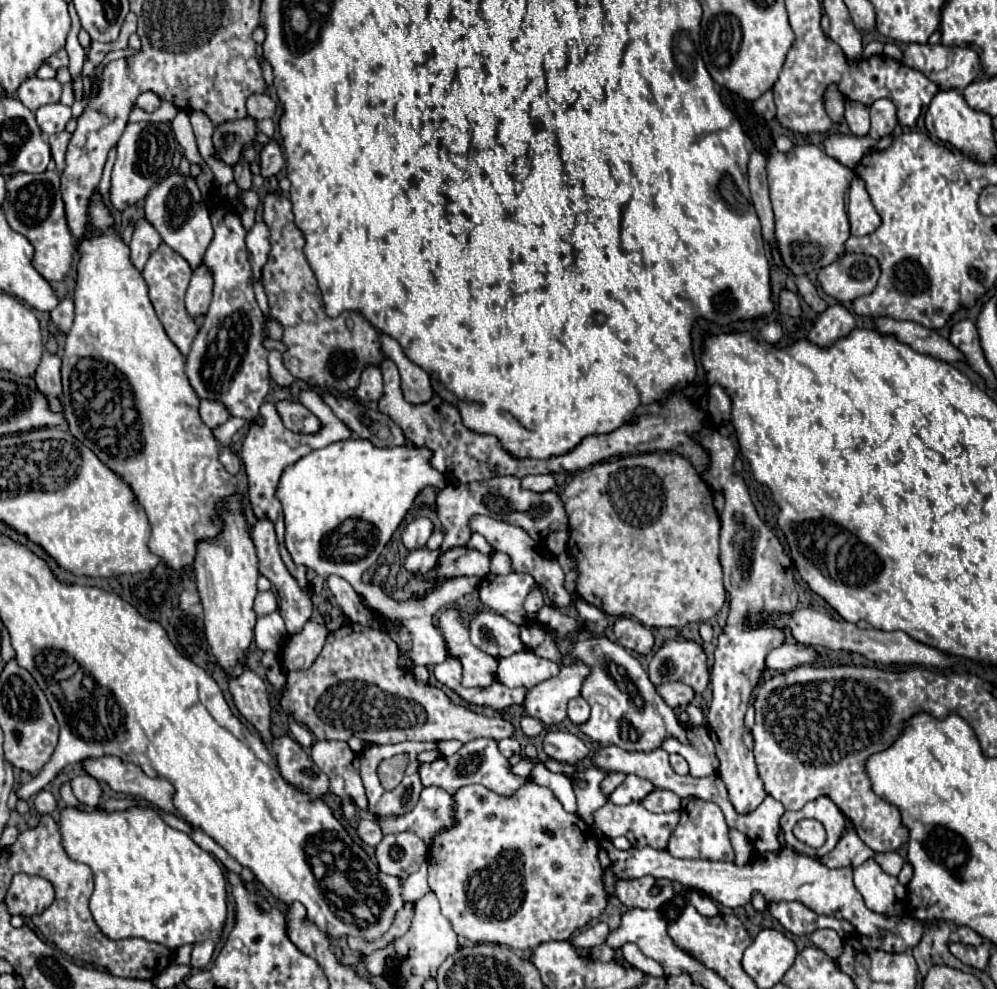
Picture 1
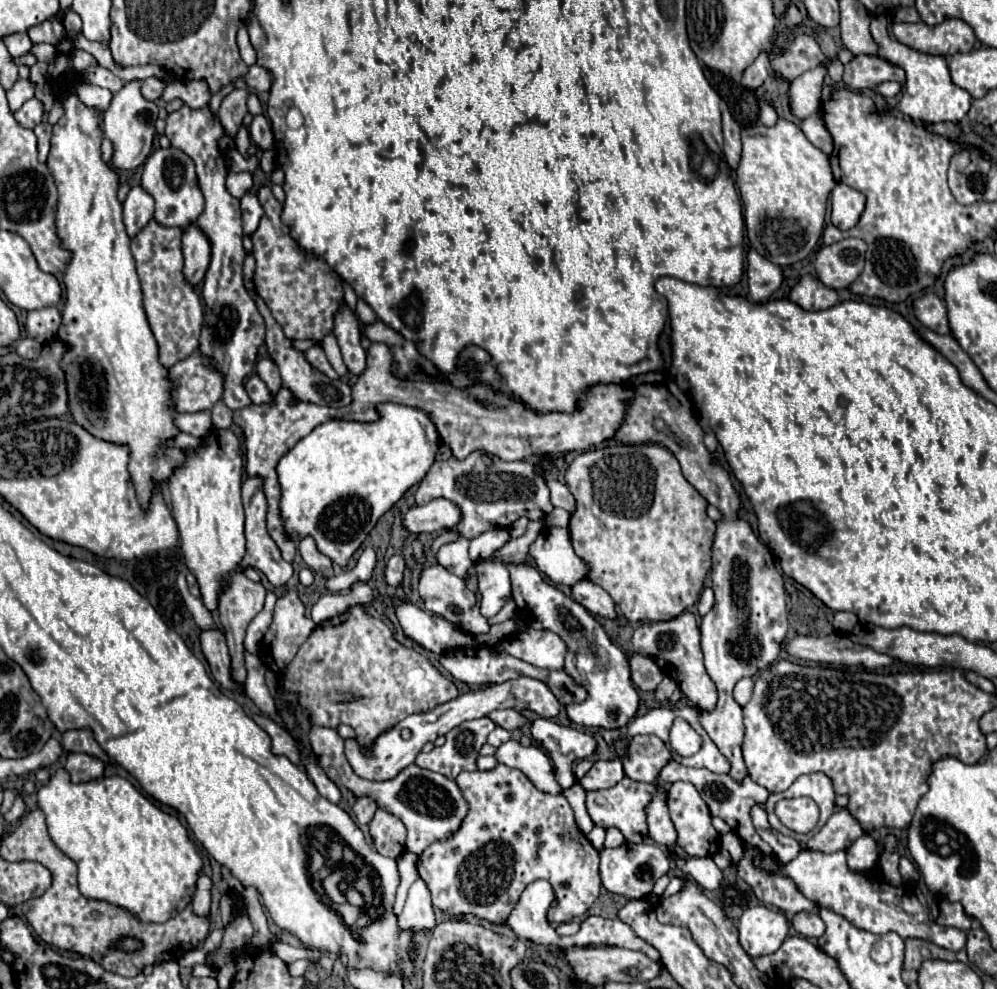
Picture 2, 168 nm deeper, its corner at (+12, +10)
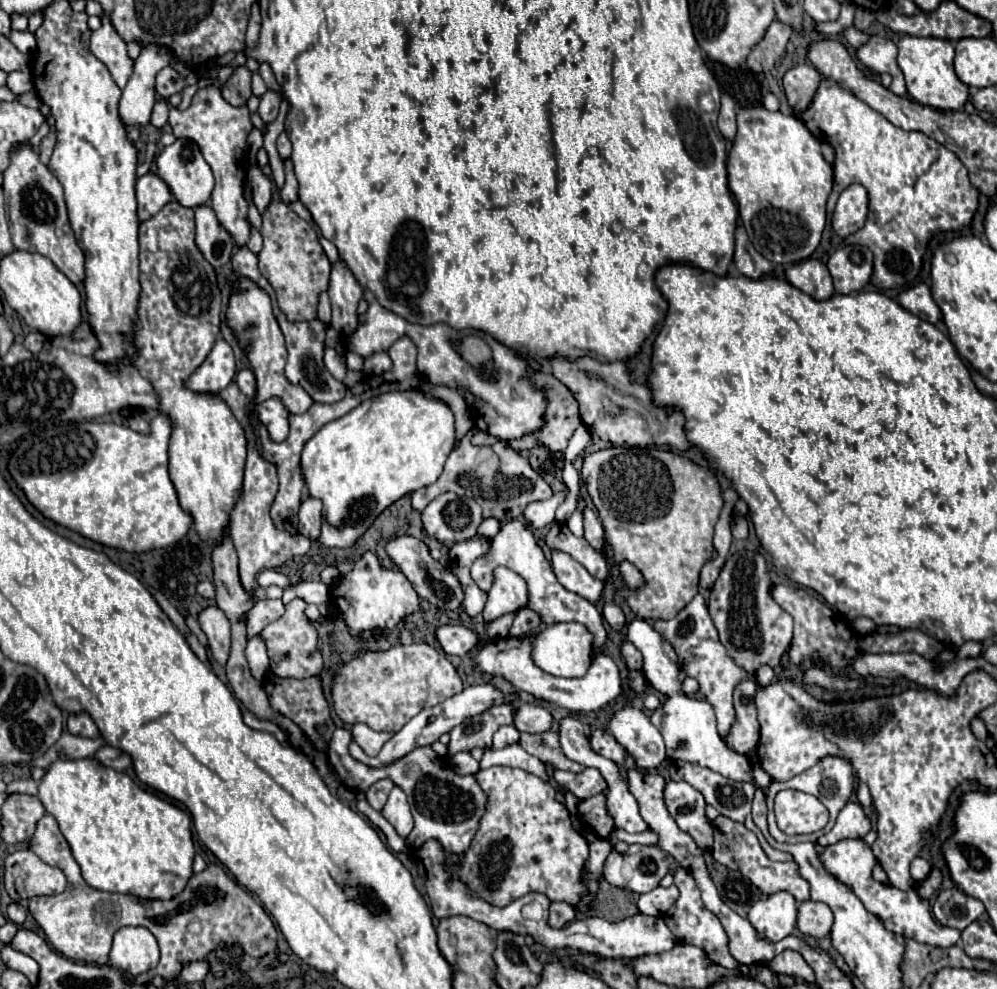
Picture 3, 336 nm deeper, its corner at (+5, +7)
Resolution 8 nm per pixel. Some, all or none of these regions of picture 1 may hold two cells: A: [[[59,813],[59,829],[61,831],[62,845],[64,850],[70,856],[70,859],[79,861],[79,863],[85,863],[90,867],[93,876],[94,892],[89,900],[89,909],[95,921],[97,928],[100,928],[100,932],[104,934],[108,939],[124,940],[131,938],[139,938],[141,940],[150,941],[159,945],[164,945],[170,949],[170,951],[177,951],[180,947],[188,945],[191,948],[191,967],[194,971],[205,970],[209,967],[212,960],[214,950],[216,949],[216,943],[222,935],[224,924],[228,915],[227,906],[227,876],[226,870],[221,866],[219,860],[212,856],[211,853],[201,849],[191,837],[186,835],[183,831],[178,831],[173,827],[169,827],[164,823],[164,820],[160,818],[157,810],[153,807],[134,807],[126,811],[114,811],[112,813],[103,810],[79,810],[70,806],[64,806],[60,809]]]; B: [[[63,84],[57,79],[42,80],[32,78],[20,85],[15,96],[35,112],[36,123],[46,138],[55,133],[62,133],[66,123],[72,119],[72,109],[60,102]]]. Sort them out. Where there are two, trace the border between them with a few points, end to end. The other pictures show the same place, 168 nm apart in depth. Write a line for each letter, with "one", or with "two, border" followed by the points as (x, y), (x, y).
A: one
B: two, border (59, 102), (44, 104), (34, 111)

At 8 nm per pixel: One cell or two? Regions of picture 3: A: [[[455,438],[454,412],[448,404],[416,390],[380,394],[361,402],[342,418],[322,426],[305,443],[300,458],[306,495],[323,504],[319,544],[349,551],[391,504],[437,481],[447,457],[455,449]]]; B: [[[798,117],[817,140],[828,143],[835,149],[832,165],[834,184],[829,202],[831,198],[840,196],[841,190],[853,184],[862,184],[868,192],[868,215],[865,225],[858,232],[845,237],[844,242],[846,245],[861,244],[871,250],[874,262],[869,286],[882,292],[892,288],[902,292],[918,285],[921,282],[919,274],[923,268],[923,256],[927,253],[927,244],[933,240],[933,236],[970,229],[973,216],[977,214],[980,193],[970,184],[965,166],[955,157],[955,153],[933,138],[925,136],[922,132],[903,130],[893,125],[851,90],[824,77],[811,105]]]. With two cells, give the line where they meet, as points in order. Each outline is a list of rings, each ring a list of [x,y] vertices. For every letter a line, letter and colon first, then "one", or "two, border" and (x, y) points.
A: one
B: one

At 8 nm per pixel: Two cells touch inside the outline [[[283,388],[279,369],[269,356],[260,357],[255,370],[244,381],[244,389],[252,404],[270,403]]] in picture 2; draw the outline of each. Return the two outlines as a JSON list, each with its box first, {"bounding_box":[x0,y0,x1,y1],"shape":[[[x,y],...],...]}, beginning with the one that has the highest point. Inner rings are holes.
[{"bounding_box":[254,356,283,396],"shape":[[[269,356],[260,357],[257,360],[254,372],[264,381],[272,396],[276,396],[280,389],[283,388],[279,369]]]},{"bounding_box":[244,372,273,405],"shape":[[[252,372],[246,378],[246,381],[244,381],[244,389],[252,400],[252,404],[261,405],[263,403],[270,403],[273,399],[271,391],[268,391],[264,381],[255,372]]]}]

